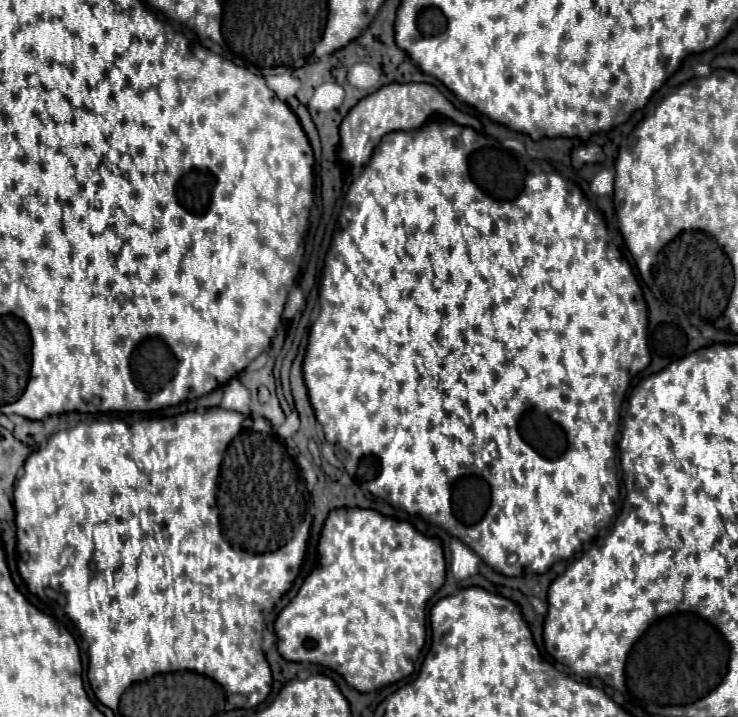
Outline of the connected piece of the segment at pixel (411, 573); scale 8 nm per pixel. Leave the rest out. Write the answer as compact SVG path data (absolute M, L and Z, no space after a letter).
M342 507L342 509L334 509L330 511L322 535L320 535L320 543L318 543L318 555L320 555L320 565L318 569L314 569L304 585L300 587L298 595L282 609L282 613L278 615L274 629L278 635L278 651L284 659L288 661L310 661L310 663L318 663L324 667L330 667L334 671L338 671L348 685L352 685L354 689L368 693L374 691L378 687L396 683L400 679L406 679L412 671L414 671L414 661L418 659L420 649L424 647L424 639L426 639L426 603L428 599L444 585L444 577L446 577L446 561L444 561L444 551L442 551L442 543L436 537L426 537L420 531L416 531L416 527L408 521L398 521L392 517L386 517L374 509L360 509L360 507Z

